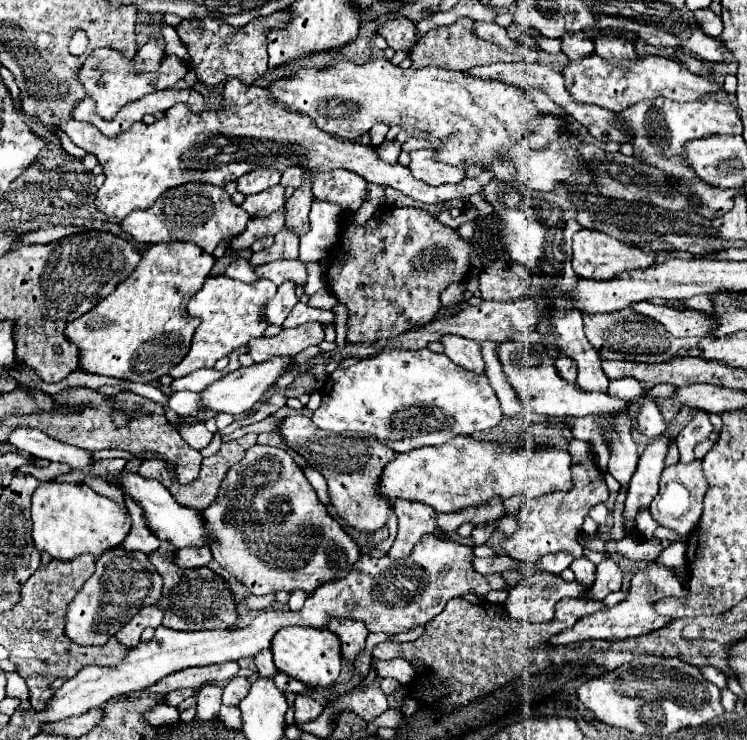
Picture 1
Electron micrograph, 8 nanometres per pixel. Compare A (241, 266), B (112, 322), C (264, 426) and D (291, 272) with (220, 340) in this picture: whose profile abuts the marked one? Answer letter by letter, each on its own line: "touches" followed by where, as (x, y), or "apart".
A: touches (240, 280)
B: touches (195, 329)
C: apart
D: touches (269, 280)

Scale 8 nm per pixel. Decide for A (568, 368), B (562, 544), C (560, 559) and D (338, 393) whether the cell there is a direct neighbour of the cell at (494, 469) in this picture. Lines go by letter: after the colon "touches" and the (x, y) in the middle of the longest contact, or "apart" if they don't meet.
A: apart
B: touches (556, 490)
C: apart
D: touches (435, 445)

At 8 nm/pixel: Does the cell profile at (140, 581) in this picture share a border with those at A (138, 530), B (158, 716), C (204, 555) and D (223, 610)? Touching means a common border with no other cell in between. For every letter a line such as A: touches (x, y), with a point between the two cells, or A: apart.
A: touches (133, 550)
B: apart
C: apart
D: touches (159, 574)

